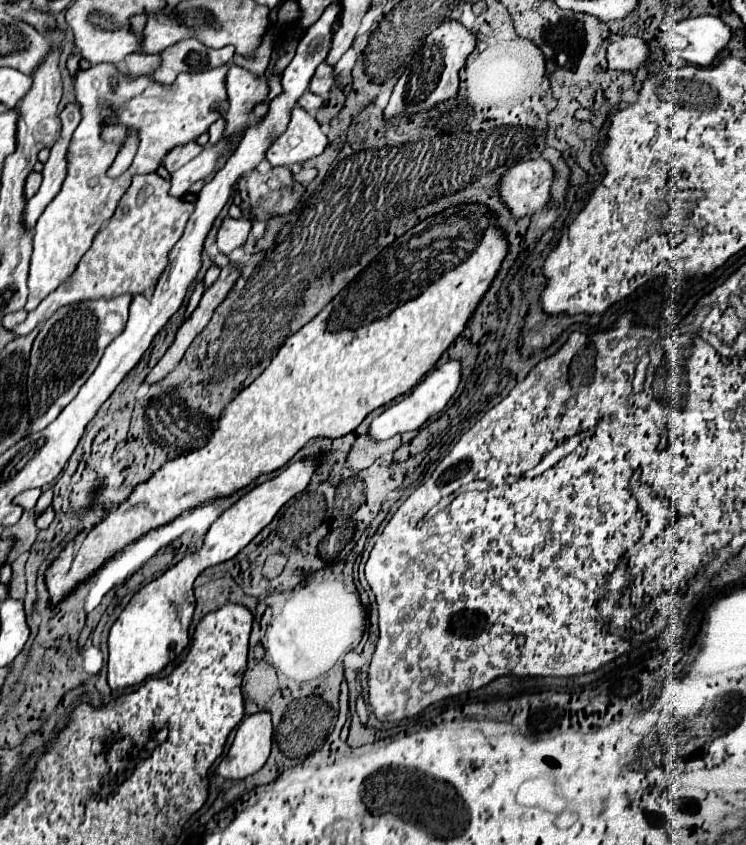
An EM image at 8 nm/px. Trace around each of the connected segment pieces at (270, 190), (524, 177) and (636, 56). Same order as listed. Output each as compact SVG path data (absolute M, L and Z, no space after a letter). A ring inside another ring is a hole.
M272 167L266 173L250 171L244 177L244 181L246 181L246 191L250 195L250 209L258 219L268 219L268 217L274 217L274 215L290 213L298 205L302 193L304 193L304 185L296 183L292 179L292 173L286 167Z
M534 159L510 167L498 181L500 201L510 209L514 221L540 211L550 199L554 171L548 161Z
M624 35L608 45L606 59L610 69L636 73L638 65L642 65L648 59L648 43L644 43L640 37Z

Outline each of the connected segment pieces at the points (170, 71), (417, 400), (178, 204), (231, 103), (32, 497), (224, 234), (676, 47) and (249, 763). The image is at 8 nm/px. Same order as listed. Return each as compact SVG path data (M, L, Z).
M186 39L186 41L180 41L178 45L172 45L170 49L164 49L160 57L162 57L162 63L154 71L152 79L158 83L172 83L176 75L182 71L202 73L230 63L234 57L234 49L232 47L210 49L200 41Z
M450 361L450 363L434 369L414 389L410 389L406 395L402 395L402 399L398 403L390 405L382 415L374 417L374 421L370 423L370 429L368 429L368 437L372 441L386 441L394 435L402 435L406 431L420 429L432 415L440 413L446 407L450 397L456 393L458 383L460 383L460 365L458 365L458 361Z
M156 173L136 175L130 189L122 195L112 219L96 233L92 247L82 255L70 279L54 289L32 313L28 313L26 321L16 325L12 333L18 337L28 335L38 323L44 323L48 317L52 317L58 307L70 303L98 297L112 299L122 293L150 293L158 273L162 273L166 267L166 257L174 247L174 241L180 239L182 229L194 211L192 203L186 203L180 197L170 197L168 189L170 183Z
M230 65L224 81L226 81L226 93L228 93L228 109L222 113L226 121L224 139L230 143L218 157L218 167L214 169L214 173L224 167L228 157L234 153L242 133L252 125L250 113L254 111L254 107L264 103L270 93L266 73L258 77L238 65Z
M26 491L26 493L20 493L16 505L20 505L24 511L30 511L30 509L36 507L38 497L40 497L40 491Z
M224 217L222 225L218 229L218 235L216 235L218 251L228 255L230 251L234 251L236 247L240 247L246 241L248 233L250 233L250 221L246 221L244 217L240 217L240 219Z
M698 15L678 21L662 35L662 47L696 67L708 67L730 41L730 27L718 17Z
M258 711L246 717L236 739L218 767L218 775L224 779L244 779L262 769L272 749L272 721L268 711Z

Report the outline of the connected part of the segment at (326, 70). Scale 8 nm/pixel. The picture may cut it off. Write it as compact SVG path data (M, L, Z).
M320 63L316 67L316 73L314 73L308 89L316 95L326 95L334 87L334 83L336 83L334 69L330 69L330 65L326 65L326 63Z

